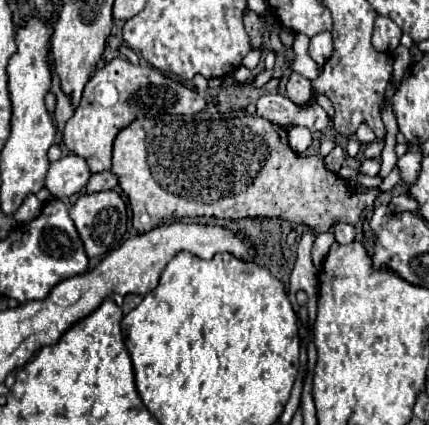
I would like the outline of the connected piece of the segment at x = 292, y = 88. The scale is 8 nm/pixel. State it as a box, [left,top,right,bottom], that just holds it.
[287,74,311,104]

